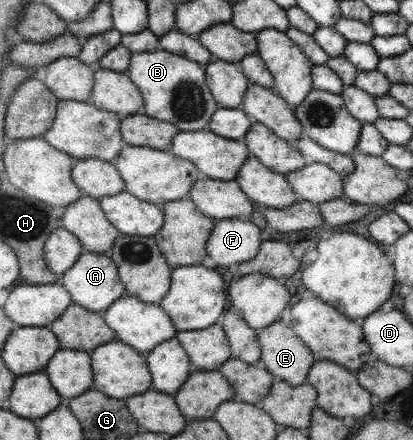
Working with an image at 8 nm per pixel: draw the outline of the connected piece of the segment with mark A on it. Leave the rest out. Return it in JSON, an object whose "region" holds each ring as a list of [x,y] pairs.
{"region":[[[84,250],[74,261],[74,264],[70,265],[70,268],[67,268],[66,272],[59,276],[58,282],[70,295],[72,303],[99,314],[106,310],[114,300],[118,300],[118,298],[125,295],[116,265],[107,253],[95,253]]]}

